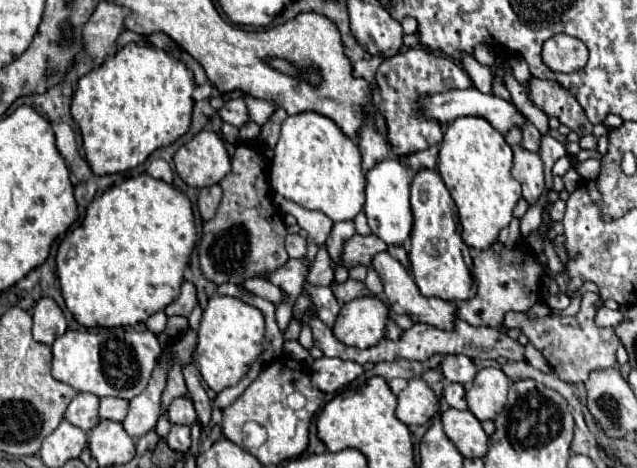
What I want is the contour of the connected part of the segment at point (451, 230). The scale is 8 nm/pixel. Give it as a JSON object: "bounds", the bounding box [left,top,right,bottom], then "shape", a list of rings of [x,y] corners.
{"bounds":[410,168,476,300],"shape":[[[422,168],[412,180],[412,232],[410,232],[410,262],[416,286],[424,296],[436,296],[442,300],[468,300],[476,294],[476,282],[472,278],[470,248],[460,236],[456,204],[446,190],[442,176],[436,170]]]}

